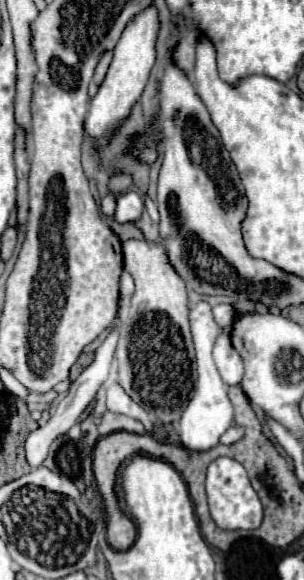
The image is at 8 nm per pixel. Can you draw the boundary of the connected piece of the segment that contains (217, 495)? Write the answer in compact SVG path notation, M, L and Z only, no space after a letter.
M217 457L215 461L211 461L211 465L207 467L207 499L209 499L209 511L213 521L217 523L217 527L227 529L227 531L235 531L235 529L257 529L261 525L263 519L263 507L261 501L257 497L257 493L253 491L247 471L243 469L243 465L231 457Z

